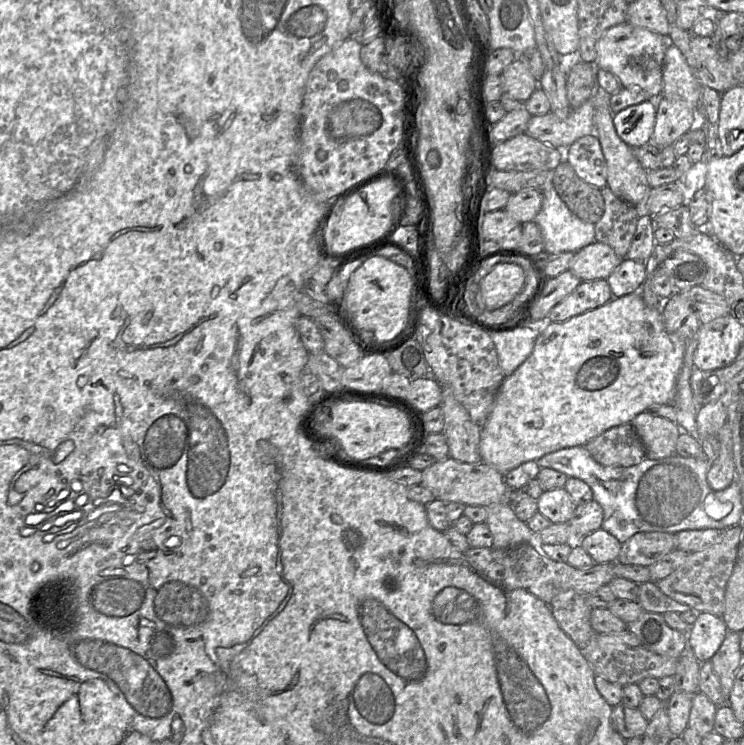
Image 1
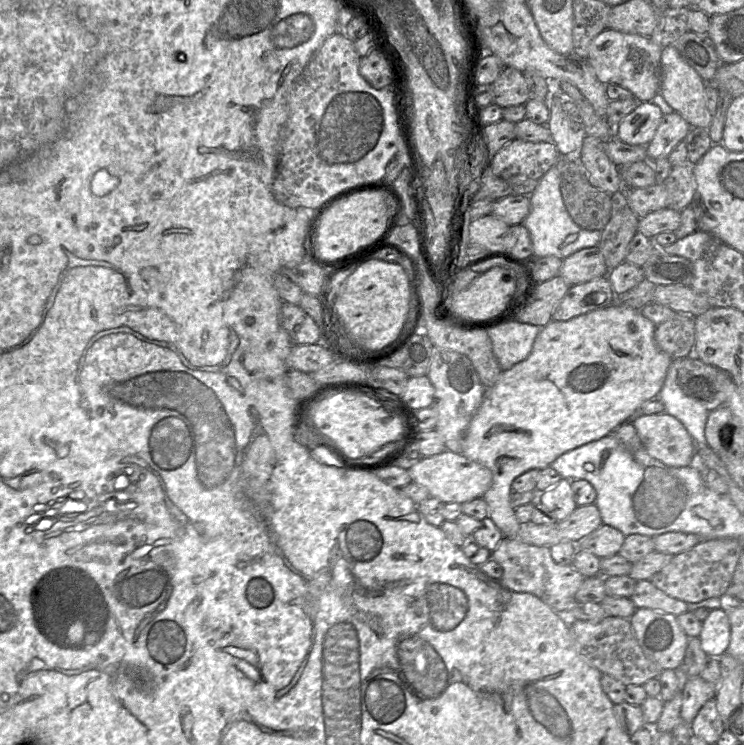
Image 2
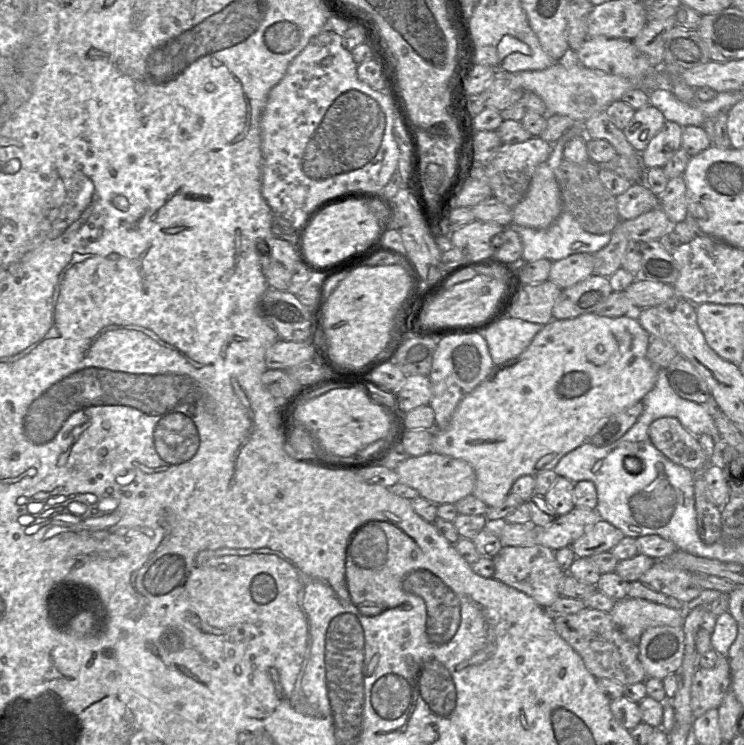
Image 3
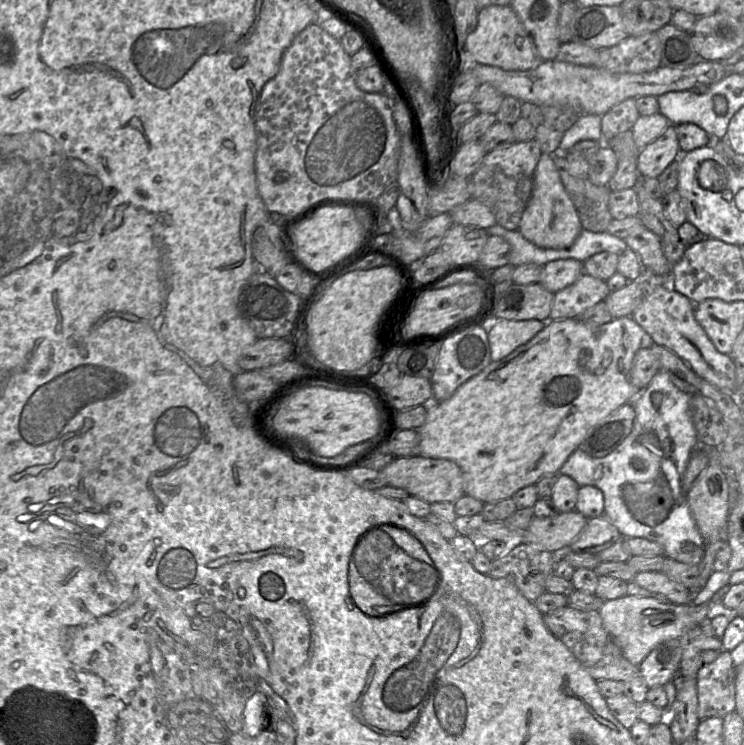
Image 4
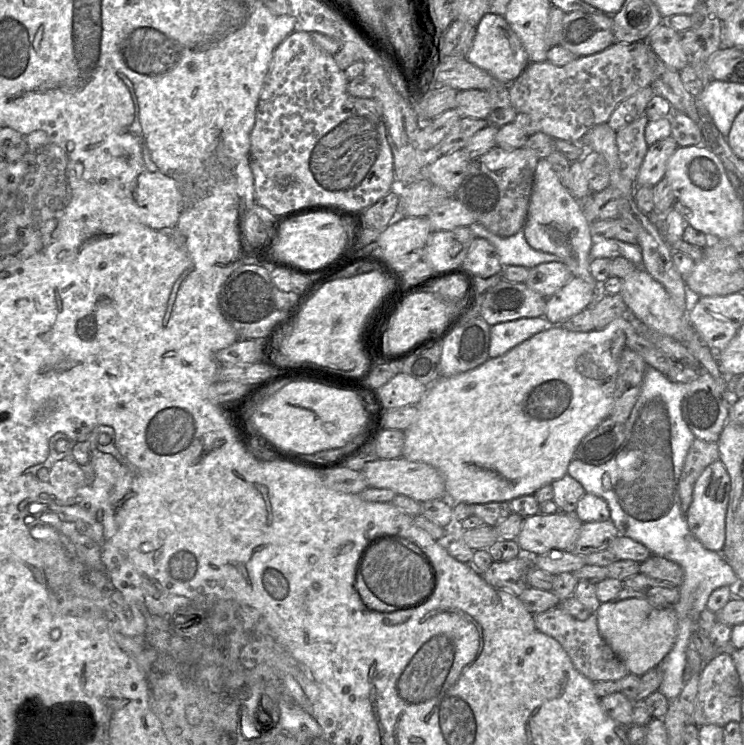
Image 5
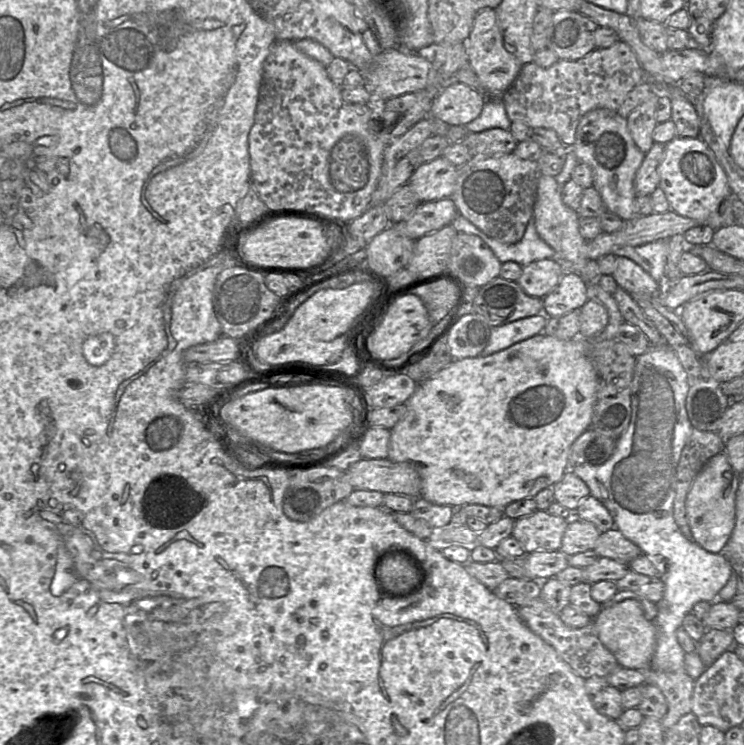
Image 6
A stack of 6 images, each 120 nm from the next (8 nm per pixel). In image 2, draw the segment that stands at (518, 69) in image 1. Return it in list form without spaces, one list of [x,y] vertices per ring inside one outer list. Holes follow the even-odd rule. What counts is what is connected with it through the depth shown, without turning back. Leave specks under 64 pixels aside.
[[[505,67],[492,83],[494,104],[501,108],[525,105],[530,91],[524,75],[513,67]]]

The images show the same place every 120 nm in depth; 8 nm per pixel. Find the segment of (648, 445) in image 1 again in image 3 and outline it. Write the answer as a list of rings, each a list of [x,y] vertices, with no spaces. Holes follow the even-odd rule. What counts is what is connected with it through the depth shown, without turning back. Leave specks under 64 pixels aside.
[[[661,417],[649,427],[653,445],[668,459],[693,472],[700,472],[709,465],[698,437],[685,428],[675,417]]]

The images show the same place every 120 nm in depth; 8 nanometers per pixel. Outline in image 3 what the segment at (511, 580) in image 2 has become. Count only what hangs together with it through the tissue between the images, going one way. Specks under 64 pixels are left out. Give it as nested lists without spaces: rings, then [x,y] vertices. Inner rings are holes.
[[[504,546],[493,562],[494,579],[532,597],[542,608],[550,607],[562,596],[561,589],[568,573],[559,567],[554,551],[546,546]]]

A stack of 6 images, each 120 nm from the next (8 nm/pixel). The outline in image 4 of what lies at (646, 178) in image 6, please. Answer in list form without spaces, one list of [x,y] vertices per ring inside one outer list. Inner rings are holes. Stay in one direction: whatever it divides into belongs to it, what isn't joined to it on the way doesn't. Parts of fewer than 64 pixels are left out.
[[[669,124],[660,137],[640,150],[637,163],[639,177],[657,178],[679,155],[675,126]]]

